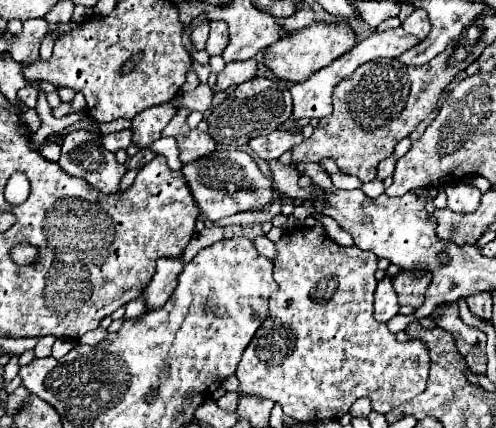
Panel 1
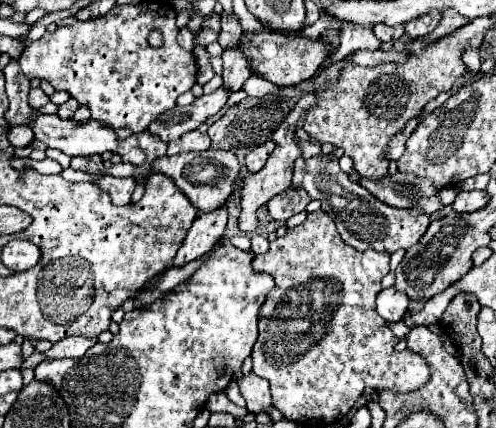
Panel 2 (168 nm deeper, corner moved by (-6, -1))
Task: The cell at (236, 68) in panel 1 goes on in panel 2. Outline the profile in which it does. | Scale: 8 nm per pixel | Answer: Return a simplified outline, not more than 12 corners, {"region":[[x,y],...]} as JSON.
{"region":[[220,86],[190,106],[166,110],[148,130],[164,142],[196,130],[224,108]]}

